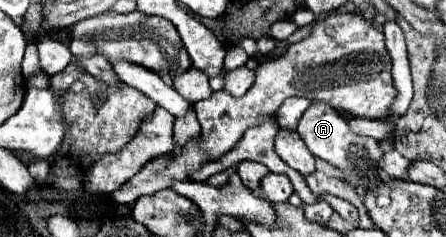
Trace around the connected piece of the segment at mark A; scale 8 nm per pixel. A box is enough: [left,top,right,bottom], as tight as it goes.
[297,101,383,191]

